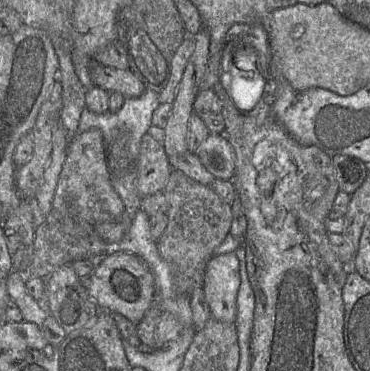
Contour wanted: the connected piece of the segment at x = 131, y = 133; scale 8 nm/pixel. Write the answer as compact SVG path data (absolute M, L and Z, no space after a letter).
M146 89L137 98L125 98L116 112L94 113L84 107L76 132L98 129L106 146L116 140L120 132L127 132L124 150L134 163L139 155L141 138L152 125L152 114L159 104L158 93Z

